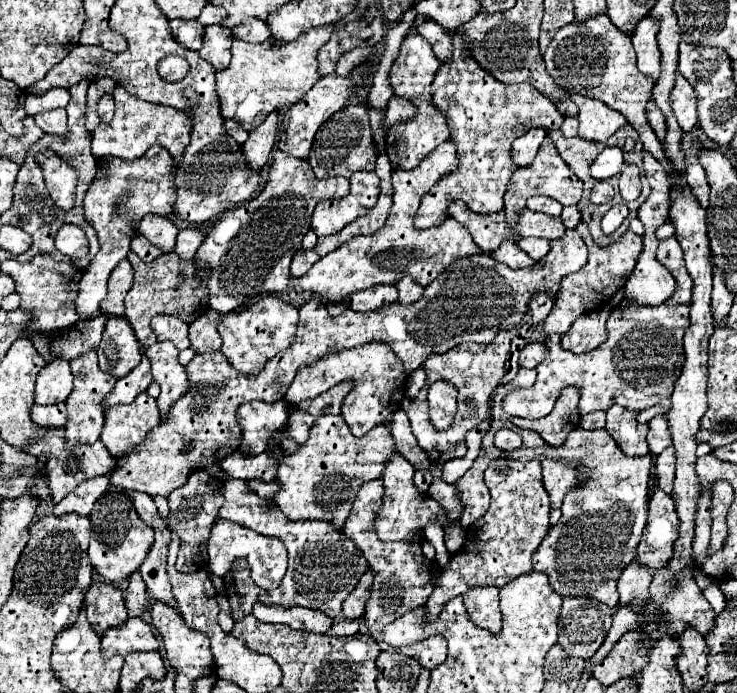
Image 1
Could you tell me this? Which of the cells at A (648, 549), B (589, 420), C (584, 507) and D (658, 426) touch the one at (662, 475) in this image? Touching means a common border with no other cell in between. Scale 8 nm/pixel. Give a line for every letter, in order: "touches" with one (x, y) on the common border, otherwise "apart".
A: touches (663, 490)
B: apart
C: touches (652, 466)
D: touches (662, 451)

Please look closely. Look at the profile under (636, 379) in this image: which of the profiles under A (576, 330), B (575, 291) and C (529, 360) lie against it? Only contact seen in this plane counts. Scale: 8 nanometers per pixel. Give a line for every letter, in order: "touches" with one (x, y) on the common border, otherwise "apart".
A: touches (593, 348)
B: touches (554, 333)
C: touches (546, 353)

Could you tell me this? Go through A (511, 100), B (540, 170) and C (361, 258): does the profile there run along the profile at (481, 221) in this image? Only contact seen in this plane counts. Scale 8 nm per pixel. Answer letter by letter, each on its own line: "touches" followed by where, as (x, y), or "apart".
A: touches (470, 209)
B: touches (506, 221)
C: touches (468, 232)

